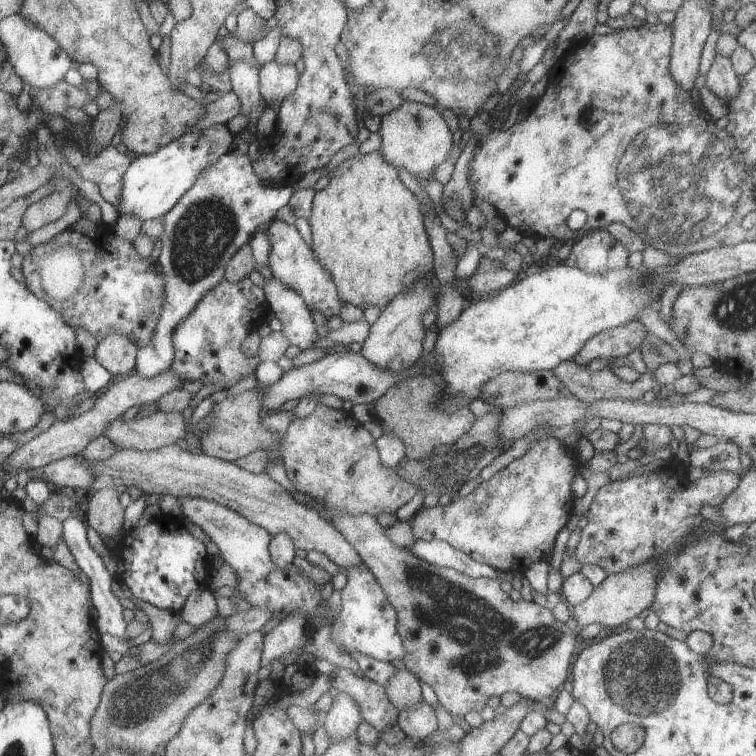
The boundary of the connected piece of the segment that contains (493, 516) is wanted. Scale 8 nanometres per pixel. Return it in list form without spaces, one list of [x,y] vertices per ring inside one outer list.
[[[538,425],[531,432],[534,434],[540,434],[540,439],[534,441],[531,447],[524,453],[521,458],[515,459],[508,466],[497,471],[489,480],[483,480],[478,487],[468,494],[467,496],[458,497],[452,500],[451,504],[446,506],[437,505],[434,507],[422,507],[419,509],[410,519],[406,522],[410,525],[412,534],[416,541],[429,541],[439,540],[444,541],[461,550],[462,552],[468,553],[475,561],[487,564],[492,568],[495,568],[498,572],[505,573],[506,575],[512,575],[516,573],[523,574],[526,572],[532,563],[538,561],[550,562],[551,554],[553,553],[554,546],[558,546],[558,534],[562,534],[562,530],[566,530],[566,526],[570,526],[570,518],[574,518],[574,506],[578,506],[578,490],[574,490],[574,478],[578,478],[578,469],[583,466],[582,462],[577,456],[577,450],[574,445],[564,443],[559,439],[556,439],[550,434],[550,429],[555,430],[558,428],[548,428],[544,425]]]

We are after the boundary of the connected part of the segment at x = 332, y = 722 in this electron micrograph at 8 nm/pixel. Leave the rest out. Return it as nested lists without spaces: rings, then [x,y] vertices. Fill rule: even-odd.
[[[346,693],[332,697],[334,702],[325,719],[325,729],[332,743],[348,740],[355,736],[362,719],[357,702]]]

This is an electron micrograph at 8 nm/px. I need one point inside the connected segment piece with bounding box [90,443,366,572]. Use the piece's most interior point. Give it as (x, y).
(170, 470)

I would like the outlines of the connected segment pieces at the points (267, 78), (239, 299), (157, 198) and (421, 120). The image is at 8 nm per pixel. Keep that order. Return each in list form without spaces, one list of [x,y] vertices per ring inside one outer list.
[[[274,59],[259,68],[259,87],[266,106],[274,100],[284,100],[296,90],[299,76],[293,64],[282,64]]]
[[[249,277],[238,282],[228,279],[220,281],[205,294],[203,300],[180,324],[173,334],[176,358],[171,366],[182,382],[198,380],[204,385],[217,385],[218,390],[236,386],[242,378],[255,374],[261,359],[246,356],[240,350],[242,340],[267,322],[270,305],[262,287],[254,284]]]
[[[212,125],[202,131],[186,132],[149,155],[135,156],[123,176],[121,201],[117,208],[120,216],[132,215],[144,221],[164,217],[169,210],[194,186],[198,177],[205,173],[223,154],[230,152],[234,134],[226,125]]]
[[[404,101],[398,108],[392,110],[388,114],[381,116],[381,125],[379,129],[382,137],[380,152],[390,164],[399,169],[405,168],[411,175],[416,174],[421,180],[428,179],[428,176],[436,170],[436,166],[446,158],[446,154],[452,148],[452,134],[444,122],[444,118],[440,116],[440,112],[432,105],[425,105],[415,101]]]

